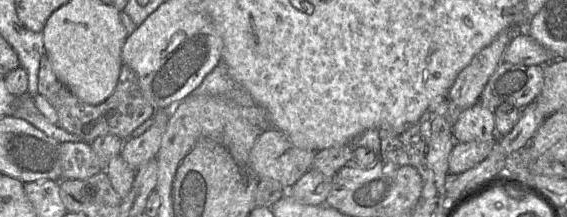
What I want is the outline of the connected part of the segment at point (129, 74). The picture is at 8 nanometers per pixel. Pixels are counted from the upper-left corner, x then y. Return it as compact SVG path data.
M44 53L40 59L38 72L38 93L45 97L58 114L58 126L75 134L86 143L92 143L97 137L114 134L126 140L131 133L147 119L152 118L156 109L144 96L138 78L133 69L123 64L116 87L102 103L91 105L74 96L54 74L51 63Z

